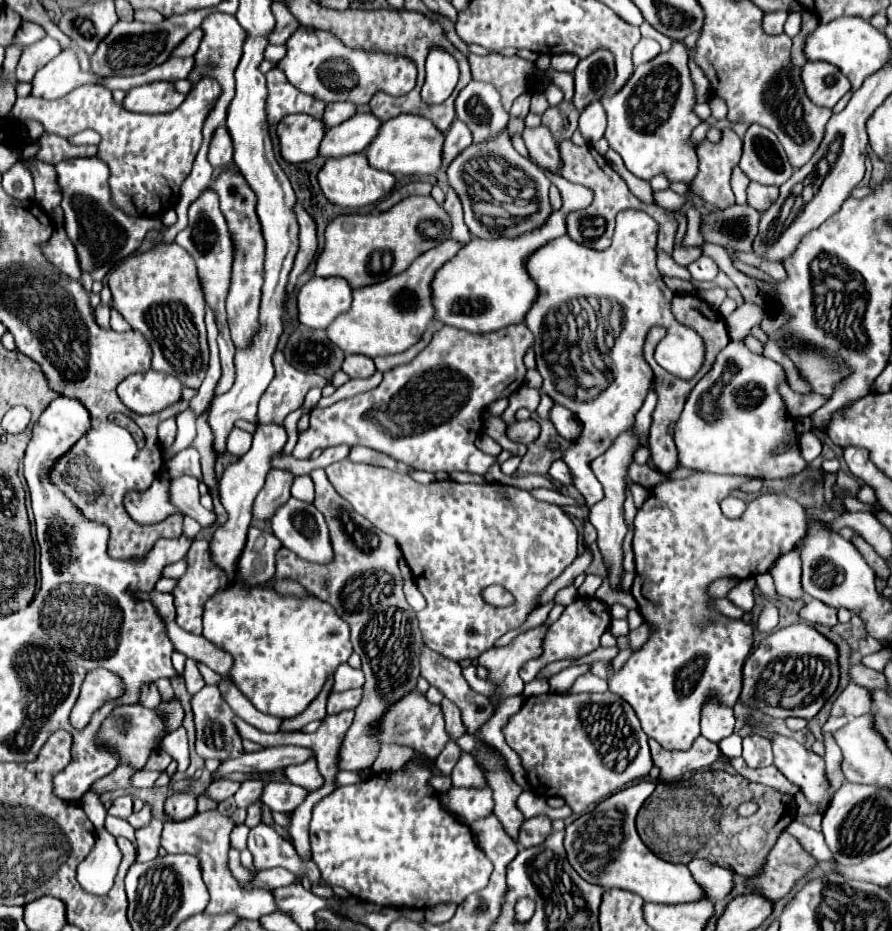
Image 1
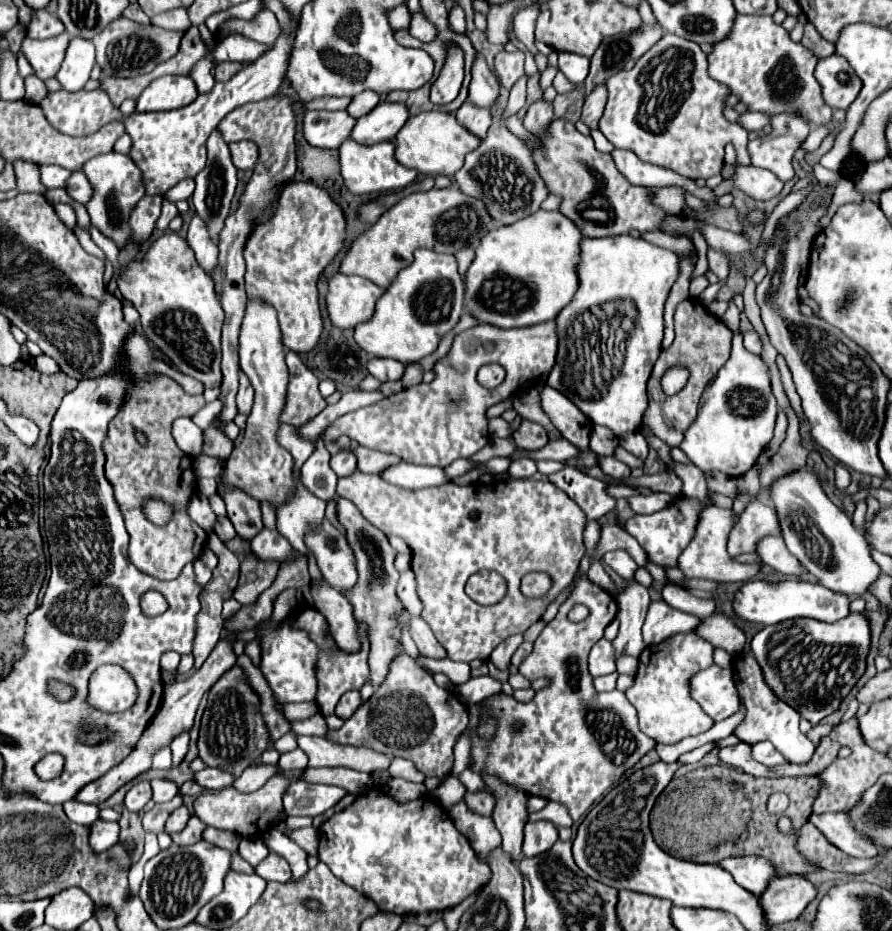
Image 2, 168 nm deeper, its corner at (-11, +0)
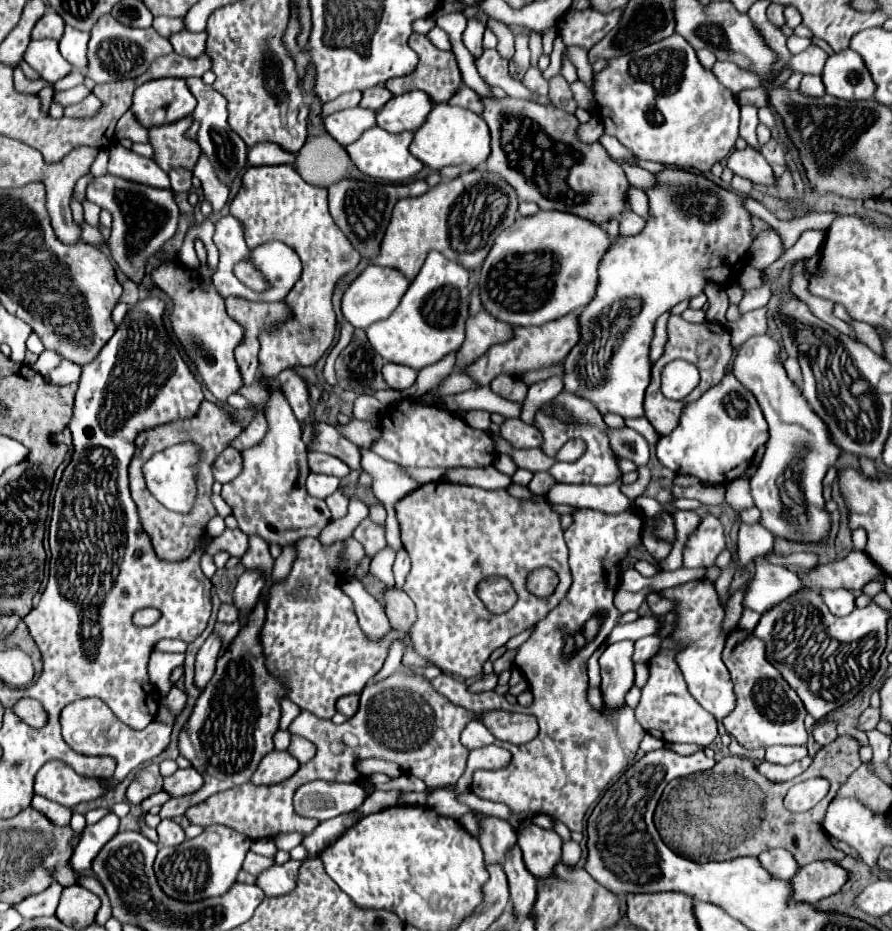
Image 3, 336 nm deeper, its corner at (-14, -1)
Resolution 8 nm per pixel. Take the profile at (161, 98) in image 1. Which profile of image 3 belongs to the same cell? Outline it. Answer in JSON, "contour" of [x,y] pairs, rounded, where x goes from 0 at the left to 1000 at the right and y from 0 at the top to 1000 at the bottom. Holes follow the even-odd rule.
{"contour":[[[172,85],[151,96],[147,121],[158,136],[180,136],[212,126],[221,108],[205,85]]]}

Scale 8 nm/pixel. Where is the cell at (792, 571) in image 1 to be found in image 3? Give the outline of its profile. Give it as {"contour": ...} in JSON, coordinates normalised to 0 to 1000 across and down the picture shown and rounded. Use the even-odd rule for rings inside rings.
{"contour":[[[831,562],[826,573],[826,594],[831,607],[844,603],[846,596],[860,596],[867,590],[867,575],[858,566]]]}

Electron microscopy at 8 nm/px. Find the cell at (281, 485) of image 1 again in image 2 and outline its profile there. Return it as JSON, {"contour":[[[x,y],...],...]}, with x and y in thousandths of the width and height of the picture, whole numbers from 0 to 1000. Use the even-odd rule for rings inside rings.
{"contour":[[[294,567],[294,571],[287,574],[287,578],[283,578],[280,589],[294,602],[318,604],[327,597],[325,582],[312,569],[303,569],[303,567]]]}

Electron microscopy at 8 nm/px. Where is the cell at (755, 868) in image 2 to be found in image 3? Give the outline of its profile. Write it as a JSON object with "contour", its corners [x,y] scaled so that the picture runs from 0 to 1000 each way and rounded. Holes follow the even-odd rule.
{"contour":[[[864,912],[851,918],[851,925],[855,927],[855,931],[876,944],[889,944],[891,938],[896,936],[896,929],[891,927],[891,921],[880,914],[880,912]]]}

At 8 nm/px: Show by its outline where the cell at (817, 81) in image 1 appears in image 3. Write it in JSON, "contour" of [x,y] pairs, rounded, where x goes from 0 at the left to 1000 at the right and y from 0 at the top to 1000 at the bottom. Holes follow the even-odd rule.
{"contour":[[[947,53],[943,57],[936,57],[927,63],[923,72],[923,89],[929,102],[941,104],[941,106],[952,106],[952,108],[965,108],[965,106],[976,106],[981,100],[981,89],[976,85],[976,78],[972,72],[967,72],[967,63],[954,53]]]}

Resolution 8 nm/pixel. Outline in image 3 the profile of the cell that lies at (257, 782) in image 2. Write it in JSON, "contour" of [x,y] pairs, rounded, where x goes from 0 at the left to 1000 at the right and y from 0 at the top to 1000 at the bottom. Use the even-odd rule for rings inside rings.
{"contour":[[[304,807],[288,824],[288,828],[281,835],[281,841],[286,843],[308,843],[326,835],[335,826],[335,817],[324,811],[324,807]]]}

